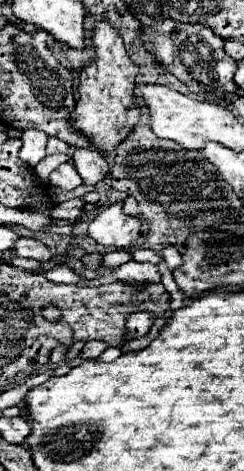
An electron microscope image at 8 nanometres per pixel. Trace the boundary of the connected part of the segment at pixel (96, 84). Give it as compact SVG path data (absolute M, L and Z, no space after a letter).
M105 19L95 23L91 41L95 49L95 59L79 71L79 101L73 111L71 125L91 137L101 153L109 153L117 147L119 141L127 137L135 121L139 121L139 109L133 103L135 75L139 73L139 69L129 59L119 31L111 27Z

